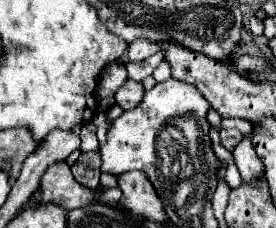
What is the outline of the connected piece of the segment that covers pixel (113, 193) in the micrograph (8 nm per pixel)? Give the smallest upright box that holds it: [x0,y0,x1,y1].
[40,162,120,210]

